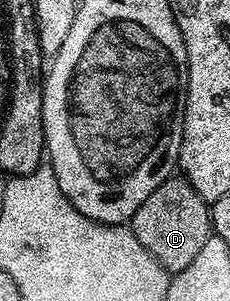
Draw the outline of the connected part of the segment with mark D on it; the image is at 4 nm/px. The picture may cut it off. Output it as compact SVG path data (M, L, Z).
M183 178L164 180L139 206L131 221L135 238L163 265L166 273L176 274L195 262L195 254L211 235L213 227L209 217L209 204Z

